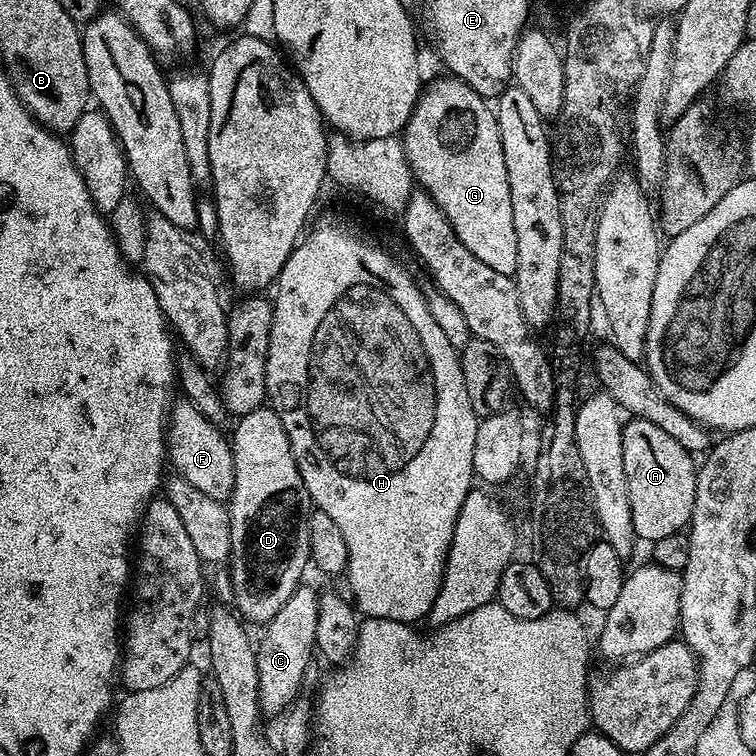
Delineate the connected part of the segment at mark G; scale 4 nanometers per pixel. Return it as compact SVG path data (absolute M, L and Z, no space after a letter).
M444 74L441 80L432 80L429 84L427 81L423 85L418 102L404 127L402 139L406 158L410 162L413 181L423 191L428 192L432 201L440 207L441 214L450 222L454 234L458 234L458 242L462 242L462 246L466 246L466 250L470 250L470 254L474 254L474 258L486 262L486 266L490 266L493 270L498 270L498 274L515 277L518 266L518 234L514 234L514 206L510 206L510 178L506 174L506 154L502 154L502 134L498 134L498 122L493 105L477 94L465 80L458 76Z

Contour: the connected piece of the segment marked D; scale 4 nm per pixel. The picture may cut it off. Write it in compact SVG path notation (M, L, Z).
M261 406L252 413L235 421L236 429L230 432L232 457L234 458L234 486L227 501L230 518L230 559L227 561L233 582L233 605L245 621L253 620L263 626L286 606L286 598L301 587L304 571L310 568L310 538L308 537L308 514L310 501L308 491L298 474L298 466L290 450L290 438L270 406Z

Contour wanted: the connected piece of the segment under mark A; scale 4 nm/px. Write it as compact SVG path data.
M635 418L624 426L624 469L630 486L630 510L634 530L641 541L655 542L666 534L685 531L689 527L694 498L698 464L693 453L688 452L666 430Z

